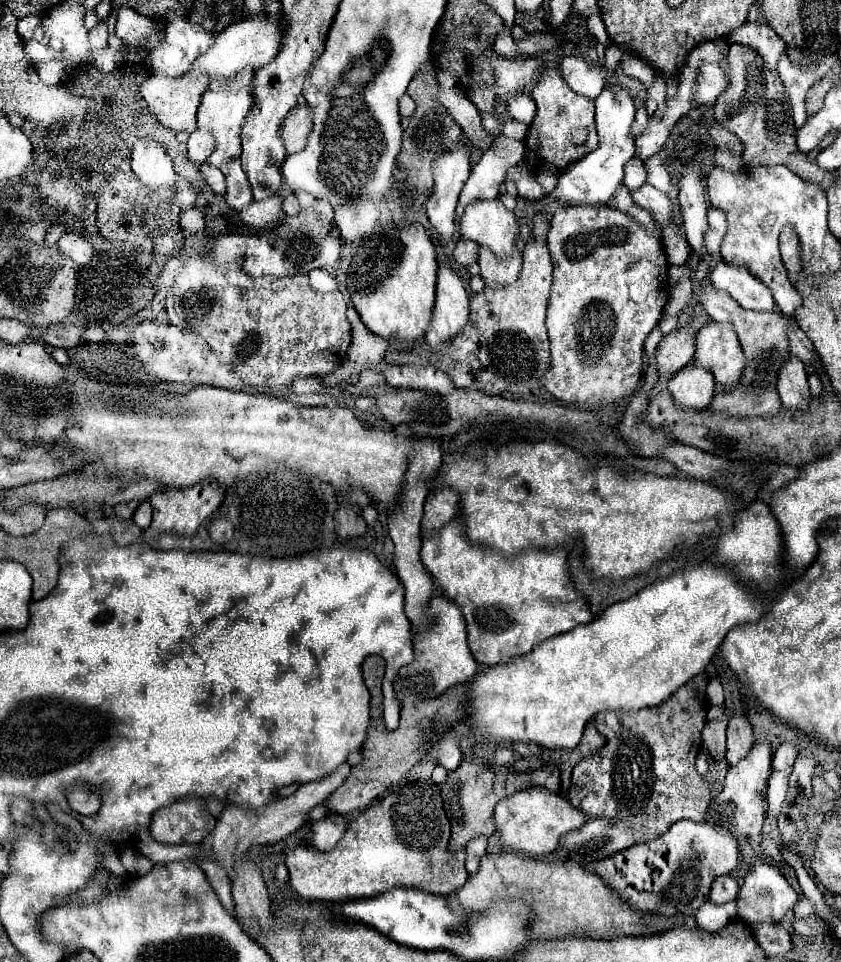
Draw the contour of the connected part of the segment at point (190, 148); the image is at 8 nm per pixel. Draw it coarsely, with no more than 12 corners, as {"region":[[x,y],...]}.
{"region":[[196,128],[187,141],[188,160],[202,164],[214,150],[208,130]]}

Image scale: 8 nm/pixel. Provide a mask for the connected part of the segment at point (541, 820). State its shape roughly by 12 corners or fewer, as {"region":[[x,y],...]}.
{"region":[[528,788],[504,798],[494,826],[530,856],[586,822],[564,796]]}

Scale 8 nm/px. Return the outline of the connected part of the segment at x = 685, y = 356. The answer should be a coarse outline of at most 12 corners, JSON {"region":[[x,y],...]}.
{"region":[[678,328],[656,348],[658,376],[692,362],[694,330]]}

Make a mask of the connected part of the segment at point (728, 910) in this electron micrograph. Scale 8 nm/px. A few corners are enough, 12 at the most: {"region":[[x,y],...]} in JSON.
{"region":[[736,902],[698,910],[698,928],[716,932],[736,916]]}

